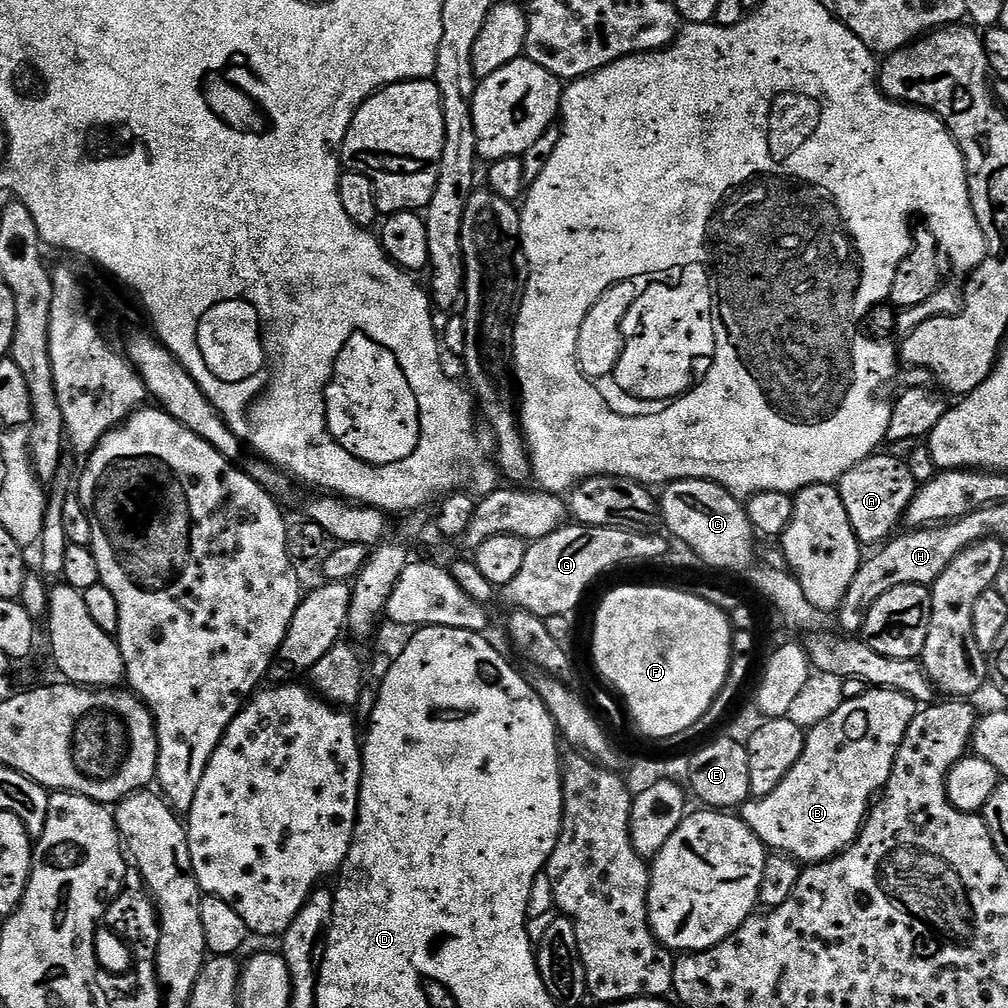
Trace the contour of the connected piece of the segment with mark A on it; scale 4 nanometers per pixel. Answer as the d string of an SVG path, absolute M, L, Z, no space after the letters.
M880 455L867 456L838 481L842 506L846 506L850 526L864 546L879 546L885 543L901 527L899 524L907 517L910 502L918 491L918 485L901 457Z

